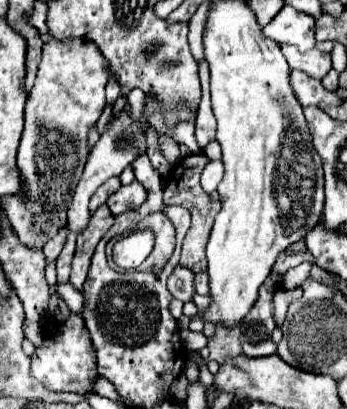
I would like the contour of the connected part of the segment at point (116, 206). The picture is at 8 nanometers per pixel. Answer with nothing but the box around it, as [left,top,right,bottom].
[107,181,147,215]

